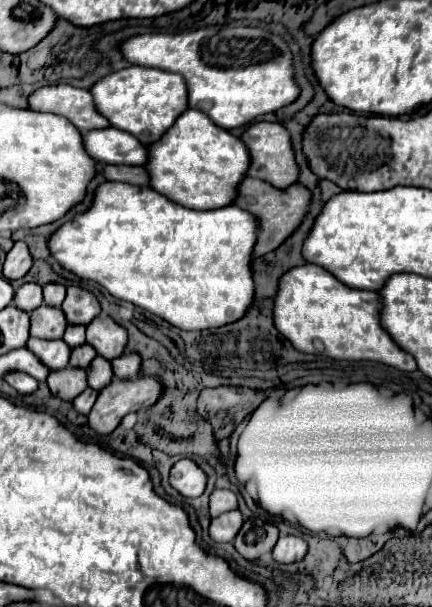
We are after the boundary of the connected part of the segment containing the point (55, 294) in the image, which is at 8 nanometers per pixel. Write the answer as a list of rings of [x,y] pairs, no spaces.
[[[49,283],[49,285],[43,287],[43,303],[45,305],[51,305],[51,307],[59,309],[61,303],[63,303],[63,299],[65,299],[65,287],[63,285]]]

